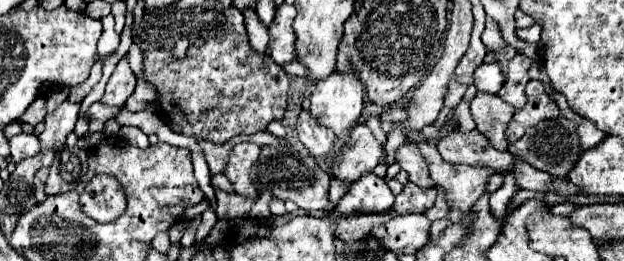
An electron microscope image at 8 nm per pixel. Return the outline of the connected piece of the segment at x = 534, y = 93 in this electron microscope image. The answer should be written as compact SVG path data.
M529 80L525 94L527 94L525 108L515 112L515 116L507 128L509 142L517 142L529 126L537 126L539 122L553 120L561 114L557 102L551 98L551 94L545 92L545 84L541 80Z

